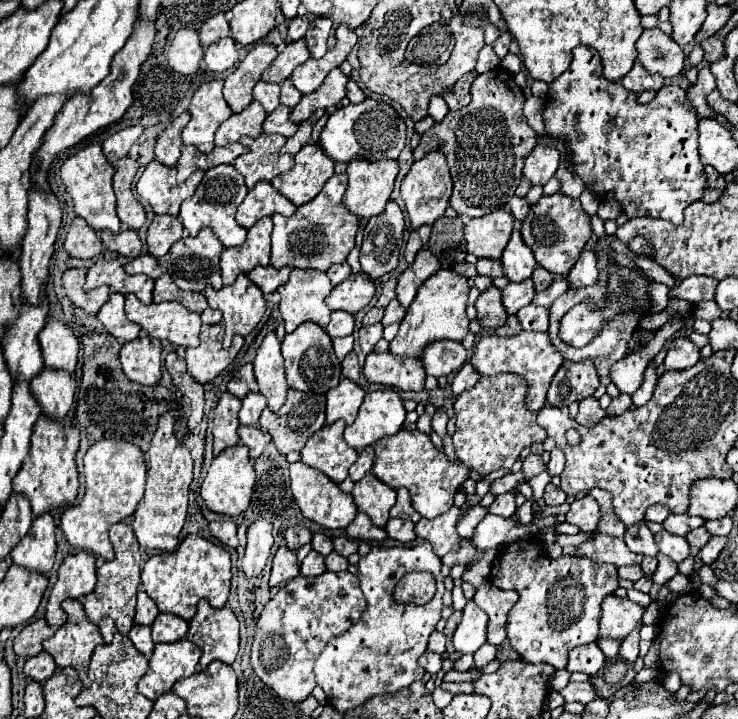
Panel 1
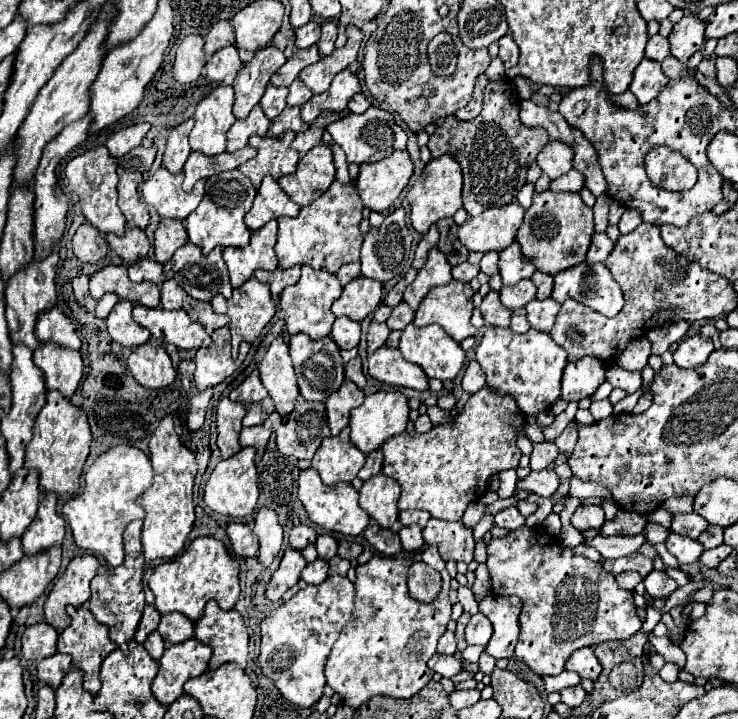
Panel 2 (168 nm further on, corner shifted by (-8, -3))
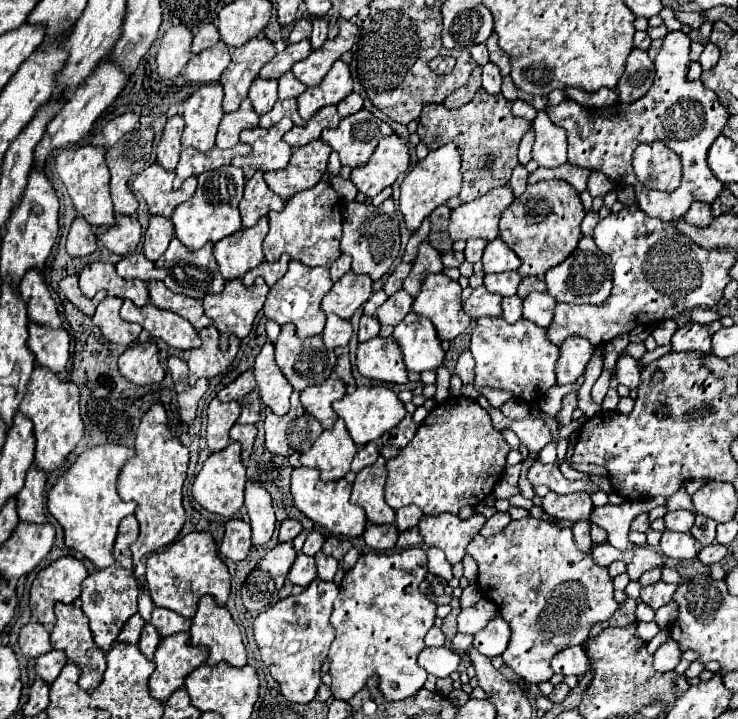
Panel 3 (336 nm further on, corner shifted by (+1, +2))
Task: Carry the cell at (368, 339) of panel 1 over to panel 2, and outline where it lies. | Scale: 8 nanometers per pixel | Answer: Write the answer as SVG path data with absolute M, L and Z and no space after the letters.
M370 323L368 327L368 353L374 353L380 349L390 335L390 329L386 323Z

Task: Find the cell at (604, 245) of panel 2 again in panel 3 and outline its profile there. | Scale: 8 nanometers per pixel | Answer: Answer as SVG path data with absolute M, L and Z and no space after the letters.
M587 212L585 218L583 218L583 222L581 222L581 232L587 234L587 236L591 236L593 230L595 230L595 226L597 226L597 222L599 222L599 214L597 212Z

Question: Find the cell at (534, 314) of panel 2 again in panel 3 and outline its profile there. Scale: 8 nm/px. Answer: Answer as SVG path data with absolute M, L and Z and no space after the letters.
M531 292L523 300L523 318L535 322L541 328L547 328L555 316L555 298L547 292Z

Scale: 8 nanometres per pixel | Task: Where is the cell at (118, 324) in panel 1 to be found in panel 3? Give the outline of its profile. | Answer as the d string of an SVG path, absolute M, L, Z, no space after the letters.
M105 298L105 300L97 306L97 312L95 312L95 316L93 316L93 324L101 330L101 334L103 334L109 342L129 346L129 344L133 344L133 342L139 338L141 326L121 320L121 316L119 316L121 304L123 304L121 298Z

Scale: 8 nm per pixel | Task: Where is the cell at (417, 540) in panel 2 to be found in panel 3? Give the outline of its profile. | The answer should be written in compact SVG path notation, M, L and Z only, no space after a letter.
M411 528L407 532L401 532L399 534L399 540L397 540L397 546L399 548L409 548L409 546L421 546L423 544L423 536L419 534L419 528Z

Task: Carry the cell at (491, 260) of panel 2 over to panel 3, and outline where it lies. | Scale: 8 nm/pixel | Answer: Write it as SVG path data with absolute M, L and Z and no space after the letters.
M471 238L471 240L467 240L465 260L467 260L467 262L471 262L471 264L479 262L479 260L481 260L481 256L483 256L485 244L487 244L487 240L483 240L483 238Z

